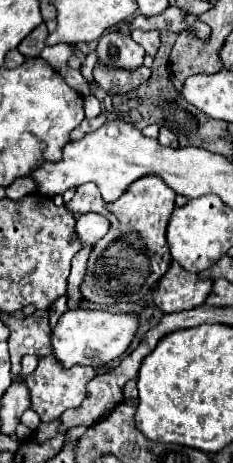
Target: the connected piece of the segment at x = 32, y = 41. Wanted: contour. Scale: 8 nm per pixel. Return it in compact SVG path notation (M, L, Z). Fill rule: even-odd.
M39 24L31 34L27 34L23 40L21 40L21 44L17 46L19 48L19 52L23 54L23 56L27 56L27 58L35 58L35 56L39 56L41 54L41 50L45 48L45 38L47 38L47 26L45 24Z

